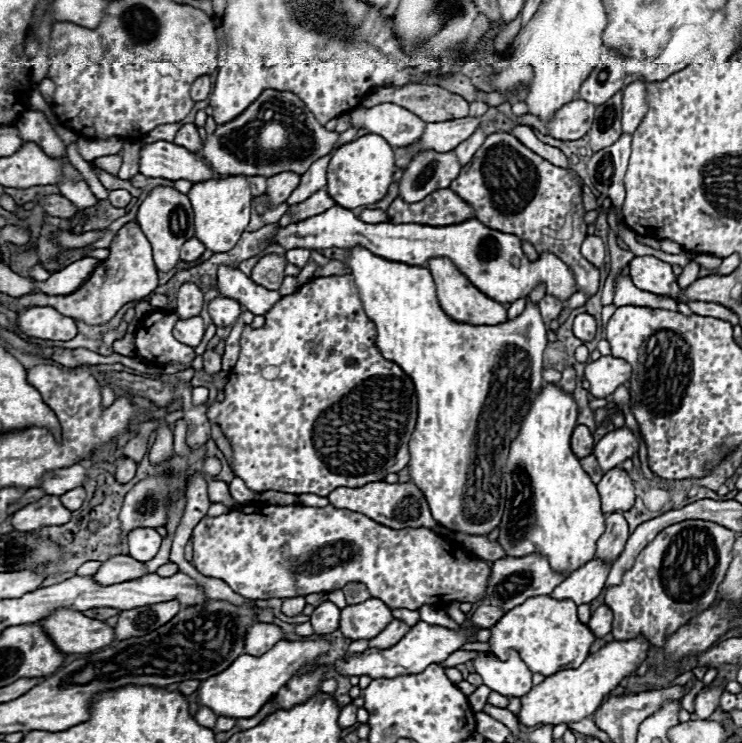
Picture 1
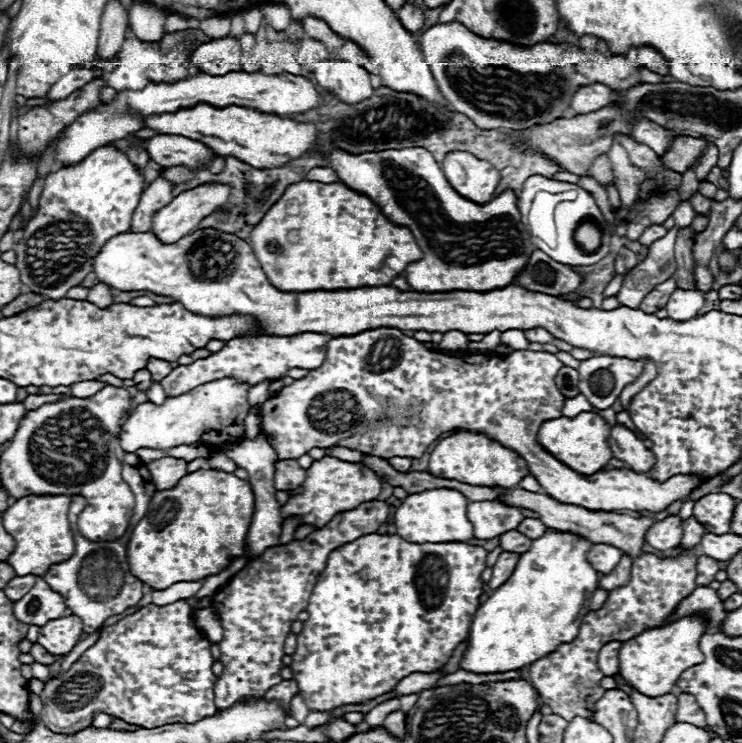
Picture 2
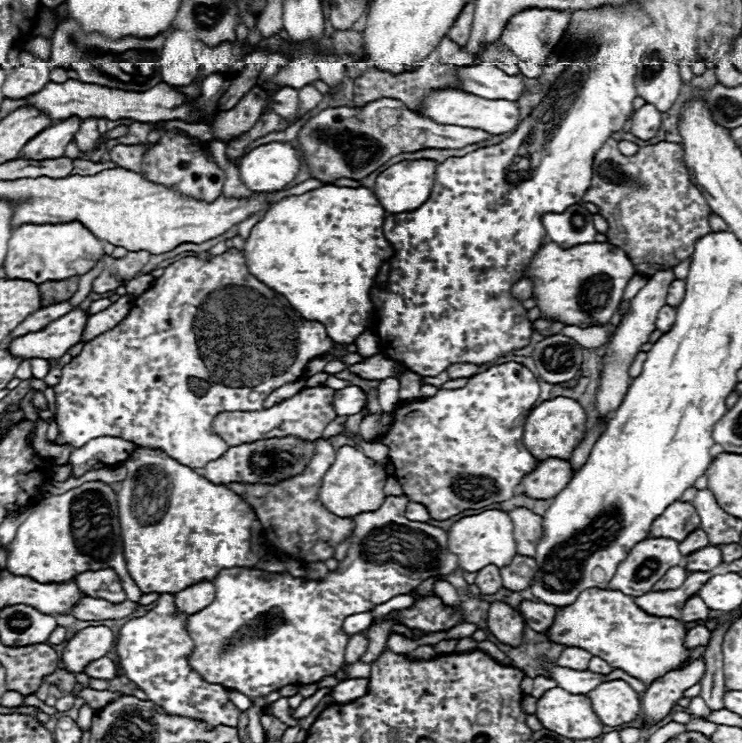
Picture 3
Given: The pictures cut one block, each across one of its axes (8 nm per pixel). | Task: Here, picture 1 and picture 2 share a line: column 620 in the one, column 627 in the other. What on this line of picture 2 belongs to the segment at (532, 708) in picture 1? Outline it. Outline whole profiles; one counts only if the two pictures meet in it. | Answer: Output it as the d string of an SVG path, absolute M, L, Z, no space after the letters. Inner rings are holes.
M692 614L692 616L684 616L680 620L668 622L660 628L646 630L646 632L622 642L622 648L620 648L622 678L626 678L630 682L630 686L640 690L642 694L652 696L652 698L672 692L678 676L686 668L700 664L704 660L704 656L700 652L700 636L706 632L706 628L708 628L708 622L706 622L704 614Z

